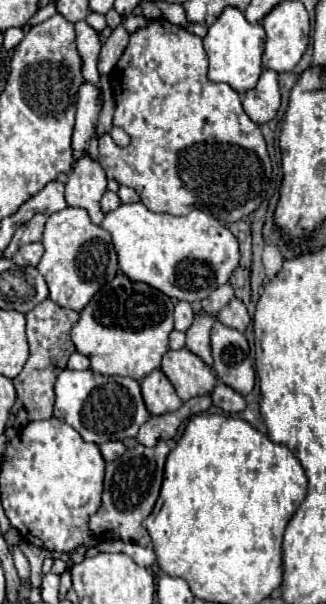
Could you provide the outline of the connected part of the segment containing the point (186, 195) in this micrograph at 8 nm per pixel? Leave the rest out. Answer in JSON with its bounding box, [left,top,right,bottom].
[98,18,272,224]

